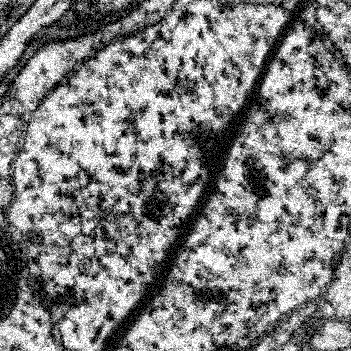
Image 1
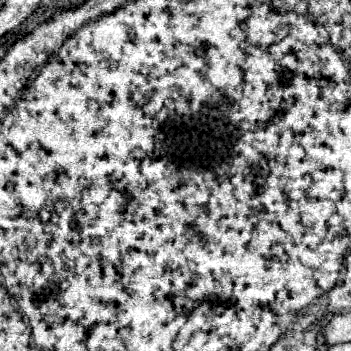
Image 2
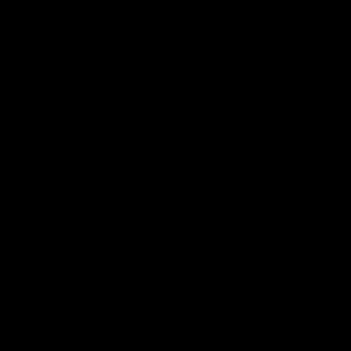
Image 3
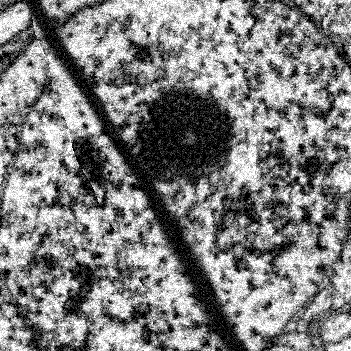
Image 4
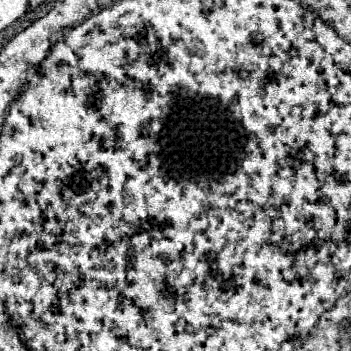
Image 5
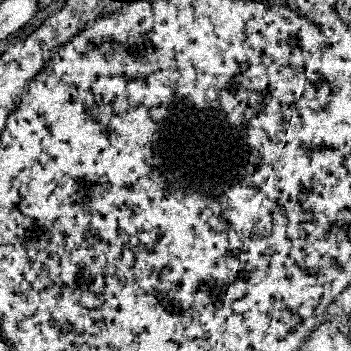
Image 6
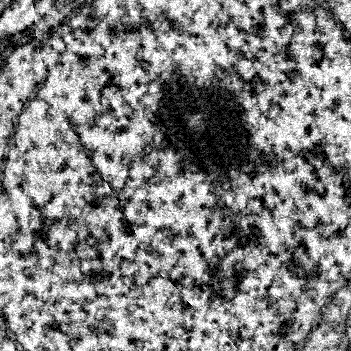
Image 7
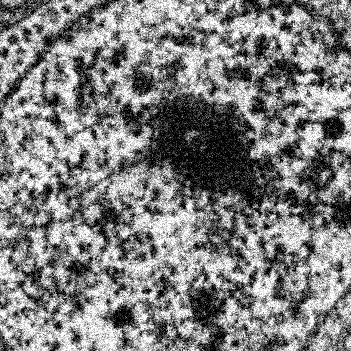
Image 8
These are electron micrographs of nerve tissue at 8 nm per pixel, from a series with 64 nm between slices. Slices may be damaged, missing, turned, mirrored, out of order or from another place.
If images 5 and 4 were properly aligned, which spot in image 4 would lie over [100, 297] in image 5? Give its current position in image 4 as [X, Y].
[119, 299]

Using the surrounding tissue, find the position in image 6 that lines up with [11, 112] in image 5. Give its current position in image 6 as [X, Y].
[7, 124]

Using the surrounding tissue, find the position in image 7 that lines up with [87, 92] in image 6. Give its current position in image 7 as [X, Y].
[85, 69]

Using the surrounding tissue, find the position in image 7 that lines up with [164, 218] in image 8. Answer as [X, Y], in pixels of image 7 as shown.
[172, 205]

